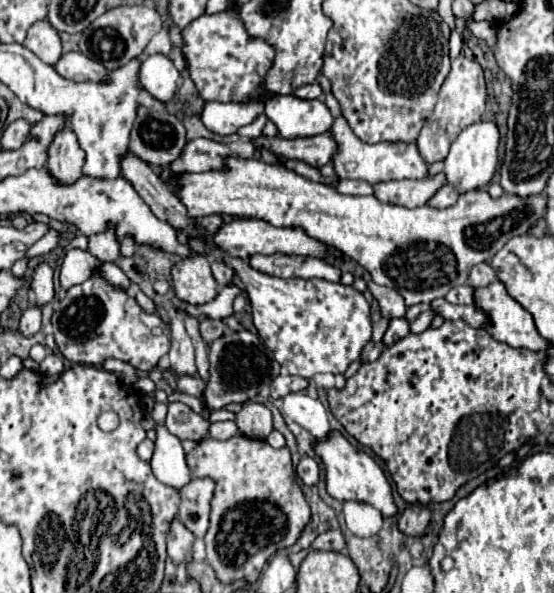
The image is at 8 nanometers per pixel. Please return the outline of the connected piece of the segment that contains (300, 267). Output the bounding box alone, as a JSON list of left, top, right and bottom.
[248,254,340,282]

